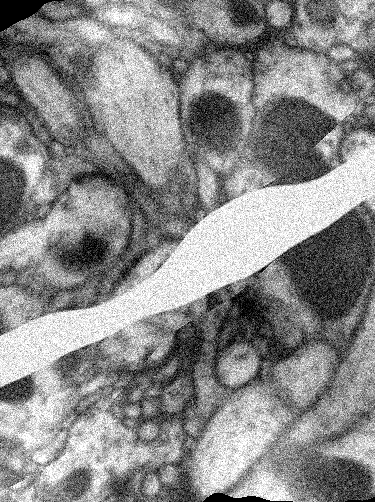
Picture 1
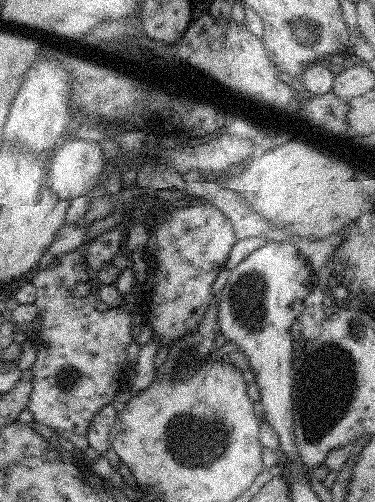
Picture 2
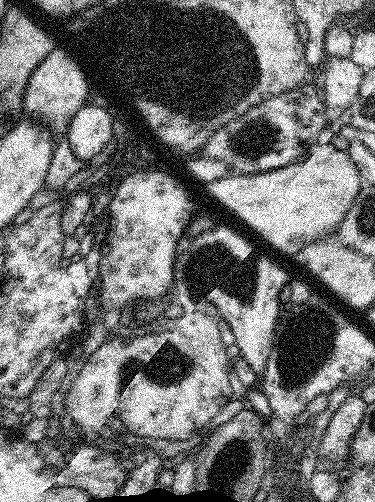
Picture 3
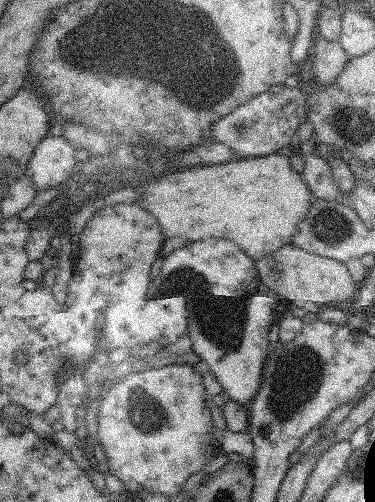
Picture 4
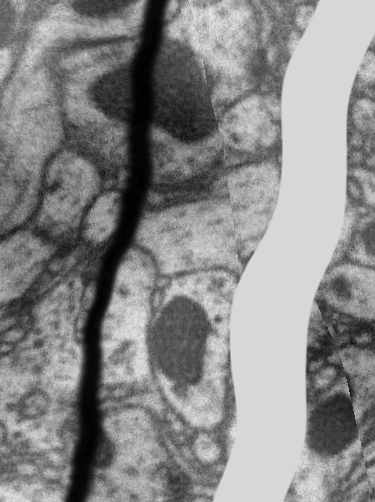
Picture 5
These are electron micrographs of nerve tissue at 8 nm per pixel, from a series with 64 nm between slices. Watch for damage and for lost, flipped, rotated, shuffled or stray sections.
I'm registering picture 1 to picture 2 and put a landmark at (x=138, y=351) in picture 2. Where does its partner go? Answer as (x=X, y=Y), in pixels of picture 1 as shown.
(x=101, y=390)

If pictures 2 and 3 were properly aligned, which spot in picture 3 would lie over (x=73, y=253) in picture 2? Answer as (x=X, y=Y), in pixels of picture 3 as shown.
(x=48, y=209)

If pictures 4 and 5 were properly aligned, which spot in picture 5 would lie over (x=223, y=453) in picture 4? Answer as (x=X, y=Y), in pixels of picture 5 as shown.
(x=189, y=487)

